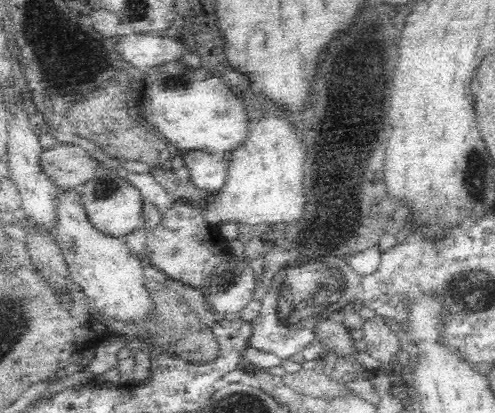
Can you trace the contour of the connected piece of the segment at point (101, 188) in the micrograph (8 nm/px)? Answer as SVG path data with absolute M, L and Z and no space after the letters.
M110 172L100 175L95 179L91 179L80 189L85 208L87 208L87 215L99 231L123 238L123 236L131 234L135 229L142 227L145 199L141 195L141 191L135 185L129 183L129 179L121 178L121 174Z

